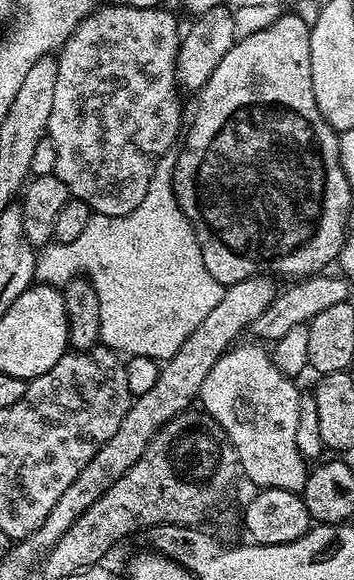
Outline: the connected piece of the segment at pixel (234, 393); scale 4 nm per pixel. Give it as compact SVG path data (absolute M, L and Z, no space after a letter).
M234 345L207 372L207 380L203 380L203 388L199 395L199 406L210 418L214 418L229 436L233 451L237 453L239 470L254 482L254 487L262 490L279 488L292 494L300 494L309 475L307 459L301 455L295 445L295 427L299 424L299 408L303 397L297 391L297 382L288 378L272 360L270 351L264 345Z

